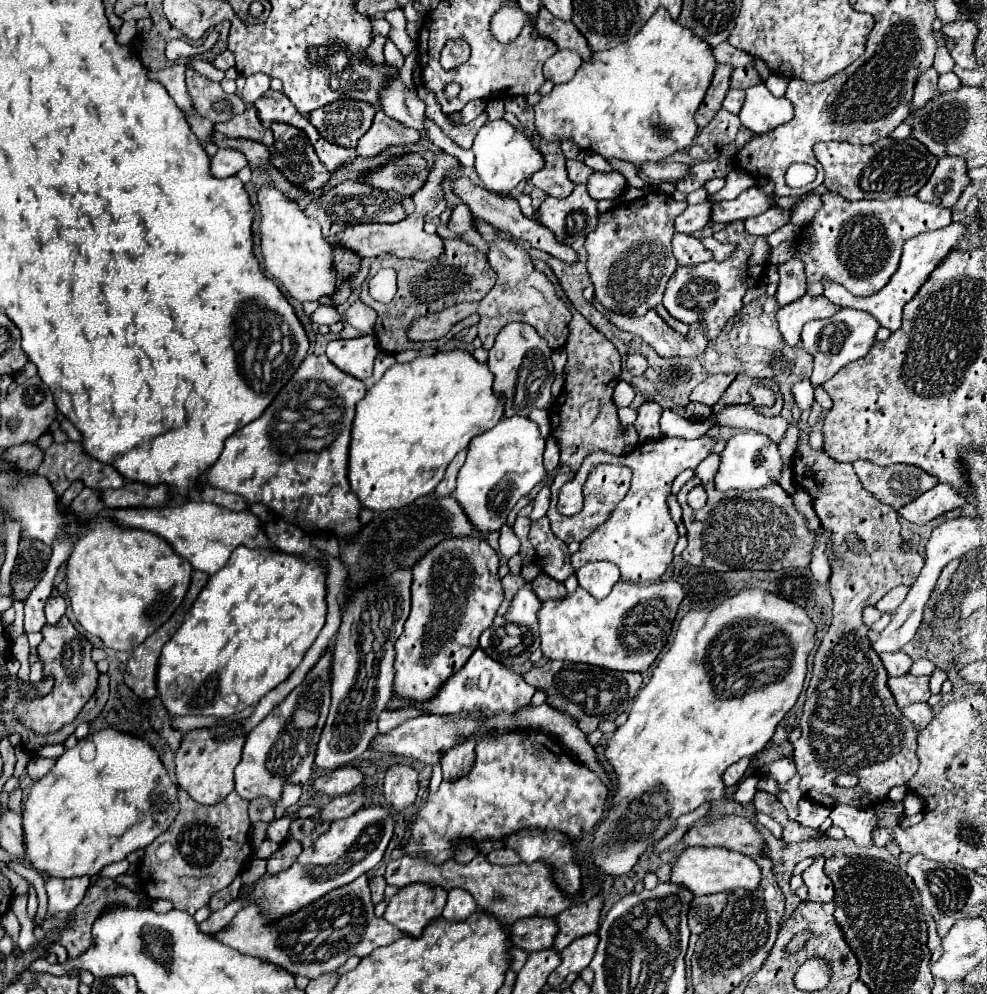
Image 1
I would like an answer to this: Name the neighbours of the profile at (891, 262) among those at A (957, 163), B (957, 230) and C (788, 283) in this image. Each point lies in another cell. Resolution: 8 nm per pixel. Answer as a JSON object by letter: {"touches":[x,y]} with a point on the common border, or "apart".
{"A":{"touches":[932,202]},"B":{"touches":[891,276]},"C":{"touches":[804,270]}}

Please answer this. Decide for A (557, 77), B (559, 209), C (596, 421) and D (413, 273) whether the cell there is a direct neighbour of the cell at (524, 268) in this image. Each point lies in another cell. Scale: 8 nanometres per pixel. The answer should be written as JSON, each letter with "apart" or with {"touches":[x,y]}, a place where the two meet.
{"A":"apart","B":"apart","C":{"touches":[557,296]},"D":{"touches":[496,277]}}

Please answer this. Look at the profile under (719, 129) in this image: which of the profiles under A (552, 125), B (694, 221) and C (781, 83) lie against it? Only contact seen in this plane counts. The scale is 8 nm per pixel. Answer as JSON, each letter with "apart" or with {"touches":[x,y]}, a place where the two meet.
{"A":{"touches":[692,143]},"B":"apart","C":"apart"}

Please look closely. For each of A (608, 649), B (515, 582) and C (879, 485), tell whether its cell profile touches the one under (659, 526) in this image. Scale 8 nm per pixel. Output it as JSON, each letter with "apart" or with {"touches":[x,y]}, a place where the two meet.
{"A":{"touches":[638,583]},"B":"apart","C":"apart"}

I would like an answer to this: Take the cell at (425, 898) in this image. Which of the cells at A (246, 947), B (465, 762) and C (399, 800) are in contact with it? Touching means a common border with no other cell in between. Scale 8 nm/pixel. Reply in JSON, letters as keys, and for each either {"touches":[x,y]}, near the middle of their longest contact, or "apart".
{"A":{"touches":[392,925]},"B":"apart","C":"apart"}

